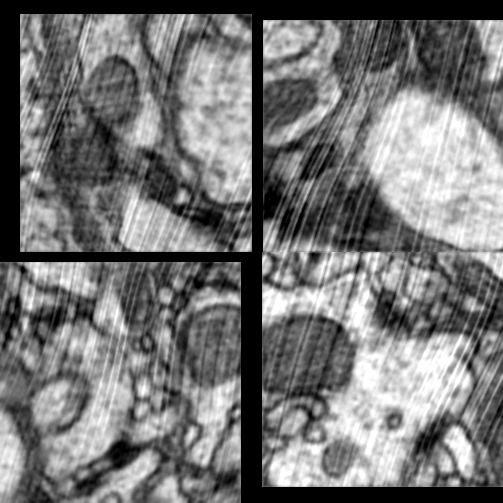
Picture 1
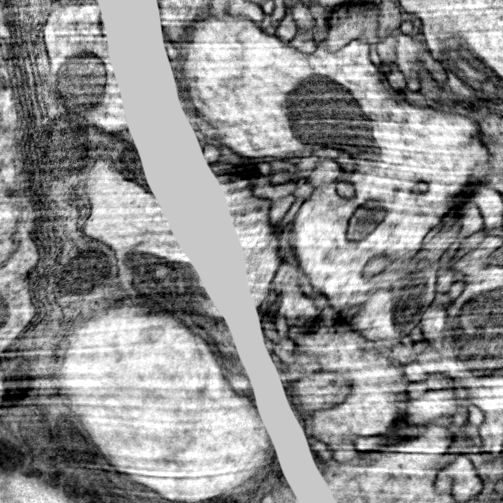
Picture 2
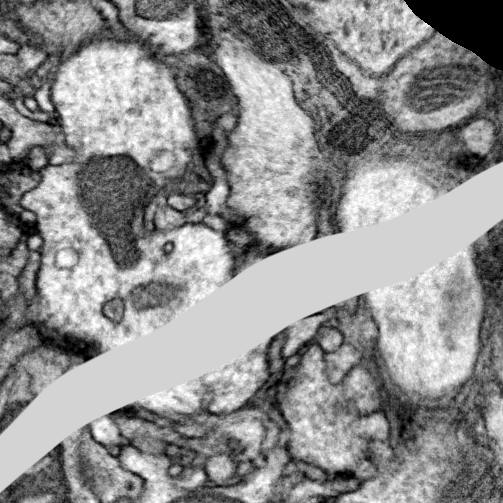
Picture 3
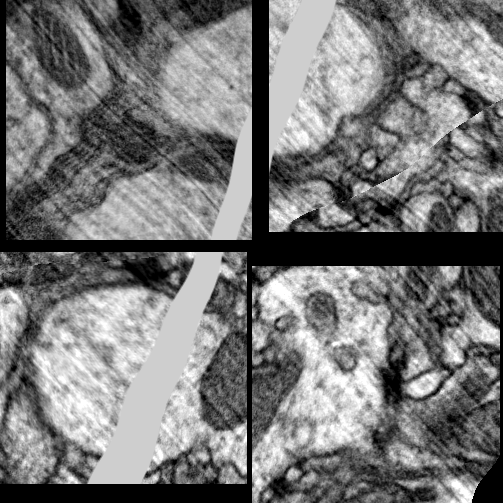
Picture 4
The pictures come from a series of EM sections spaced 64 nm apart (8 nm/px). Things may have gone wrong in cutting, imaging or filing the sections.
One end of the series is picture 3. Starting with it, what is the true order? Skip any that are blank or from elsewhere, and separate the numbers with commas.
3, 4, 2, 1

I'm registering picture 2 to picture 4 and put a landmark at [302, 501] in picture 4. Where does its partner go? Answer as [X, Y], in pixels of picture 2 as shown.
[410, 61]

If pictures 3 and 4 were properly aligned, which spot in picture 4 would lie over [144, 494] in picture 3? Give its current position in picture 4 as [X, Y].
[484, 342]

